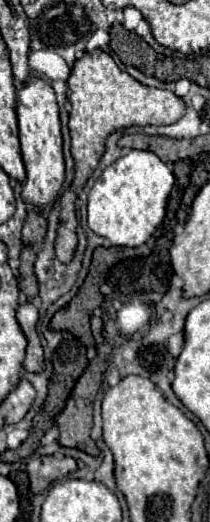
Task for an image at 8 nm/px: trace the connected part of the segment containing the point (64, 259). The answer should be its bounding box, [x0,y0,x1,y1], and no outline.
[55,51,185,263]

